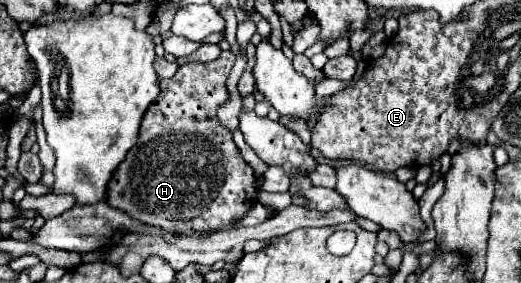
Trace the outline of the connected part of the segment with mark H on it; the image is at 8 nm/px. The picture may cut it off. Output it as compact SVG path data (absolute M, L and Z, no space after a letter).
M222 51L222 55L210 63L180 65L174 77L158 81L160 93L144 113L138 141L108 183L108 205L152 225L164 223L166 227L166 223L184 223L182 229L214 231L228 227L228 223L236 223L236 219L240 219L240 215L258 201L258 179L254 169L240 157L240 151L232 141L232 133L220 125L216 117L218 107L228 101L226 79L234 61L236 57L230 51Z

